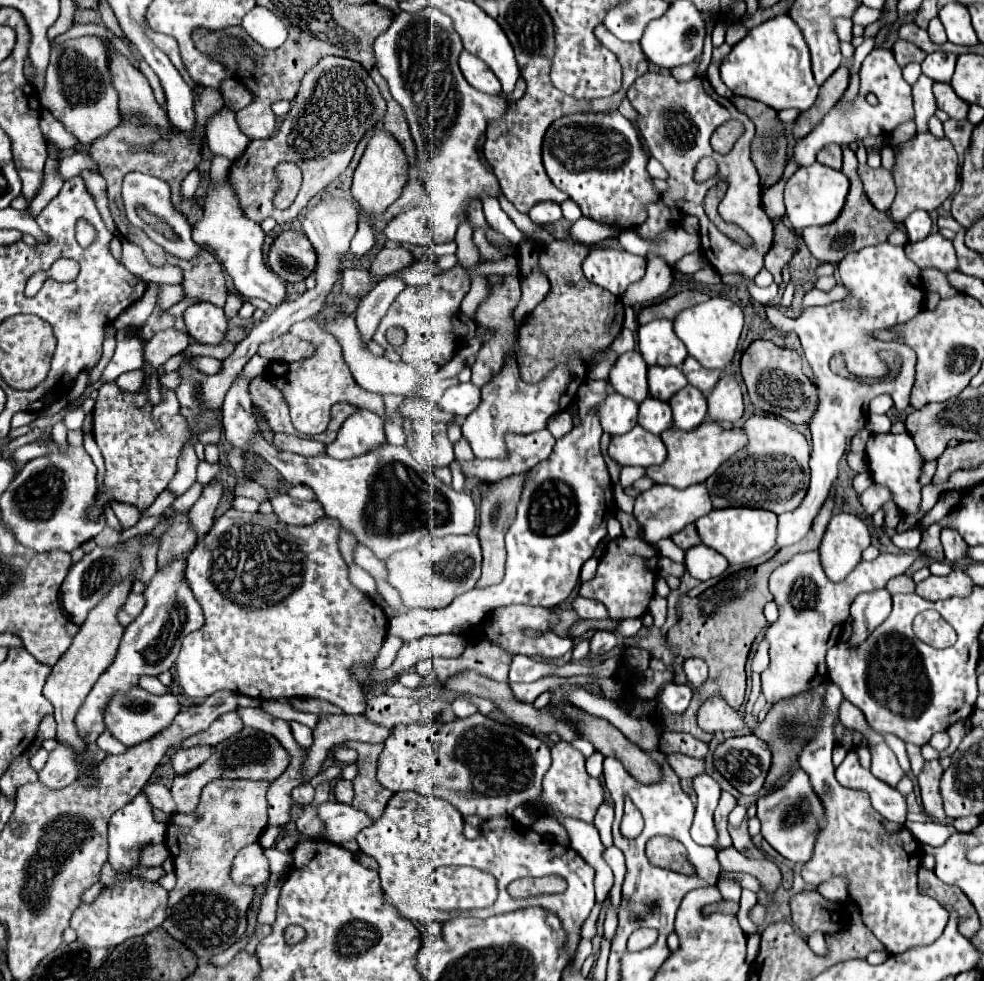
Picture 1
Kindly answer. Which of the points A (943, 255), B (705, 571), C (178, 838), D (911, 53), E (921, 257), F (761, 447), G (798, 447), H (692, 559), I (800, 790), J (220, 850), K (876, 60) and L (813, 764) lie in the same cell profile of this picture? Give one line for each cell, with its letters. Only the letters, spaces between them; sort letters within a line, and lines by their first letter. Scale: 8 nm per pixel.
A E
B H
C J
D
F G
I
K
L

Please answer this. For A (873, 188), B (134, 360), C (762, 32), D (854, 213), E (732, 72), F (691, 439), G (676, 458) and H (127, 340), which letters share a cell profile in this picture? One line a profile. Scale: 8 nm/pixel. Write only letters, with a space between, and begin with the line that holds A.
A
B H
C E
D
F G

